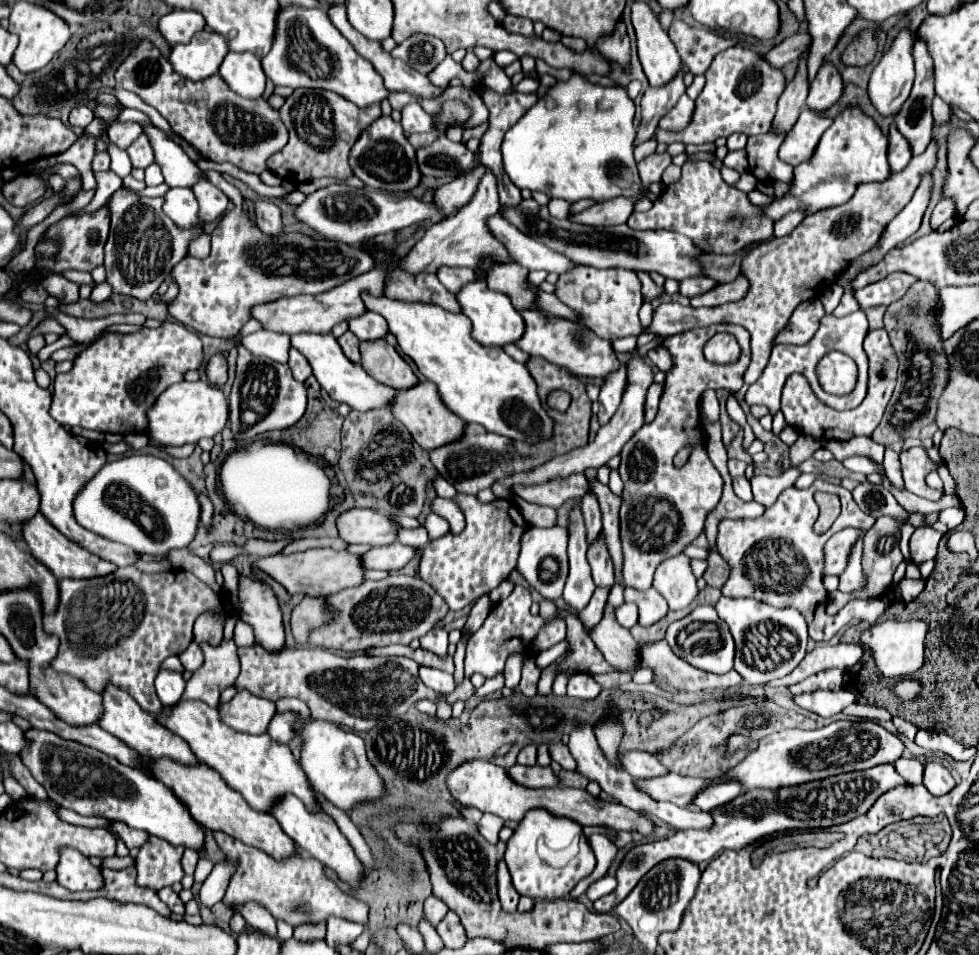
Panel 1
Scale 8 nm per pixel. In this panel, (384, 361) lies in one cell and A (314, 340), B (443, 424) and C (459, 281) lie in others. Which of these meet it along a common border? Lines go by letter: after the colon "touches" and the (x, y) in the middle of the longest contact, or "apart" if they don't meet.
A: touches (377, 379)
B: touches (410, 388)
C: apart

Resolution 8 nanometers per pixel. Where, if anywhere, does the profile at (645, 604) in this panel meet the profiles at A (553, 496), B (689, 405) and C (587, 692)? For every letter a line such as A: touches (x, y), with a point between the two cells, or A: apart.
A: apart
B: touches (637, 589)
C: apart

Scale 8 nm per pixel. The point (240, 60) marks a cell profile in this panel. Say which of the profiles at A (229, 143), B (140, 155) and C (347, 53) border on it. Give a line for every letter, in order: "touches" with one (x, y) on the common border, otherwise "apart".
A: touches (235, 91)
B: apart
C: touches (263, 69)

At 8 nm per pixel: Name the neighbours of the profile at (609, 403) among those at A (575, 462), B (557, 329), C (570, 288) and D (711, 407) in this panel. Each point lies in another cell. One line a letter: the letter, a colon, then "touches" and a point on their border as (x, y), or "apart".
A: touches (621, 398)
B: touches (612, 372)
C: apart
D: apart

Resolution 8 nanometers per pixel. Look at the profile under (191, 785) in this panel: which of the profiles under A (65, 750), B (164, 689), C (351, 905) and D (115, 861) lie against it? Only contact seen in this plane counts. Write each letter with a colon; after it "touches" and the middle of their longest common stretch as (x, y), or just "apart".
A: touches (178, 799)
B: apart
C: touches (255, 846)
D: apart

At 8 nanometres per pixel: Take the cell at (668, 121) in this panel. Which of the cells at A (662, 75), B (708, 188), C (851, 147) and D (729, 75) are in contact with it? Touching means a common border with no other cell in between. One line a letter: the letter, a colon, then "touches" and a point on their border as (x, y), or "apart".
A: apart
B: apart
C: apart
D: touches (683, 127)

